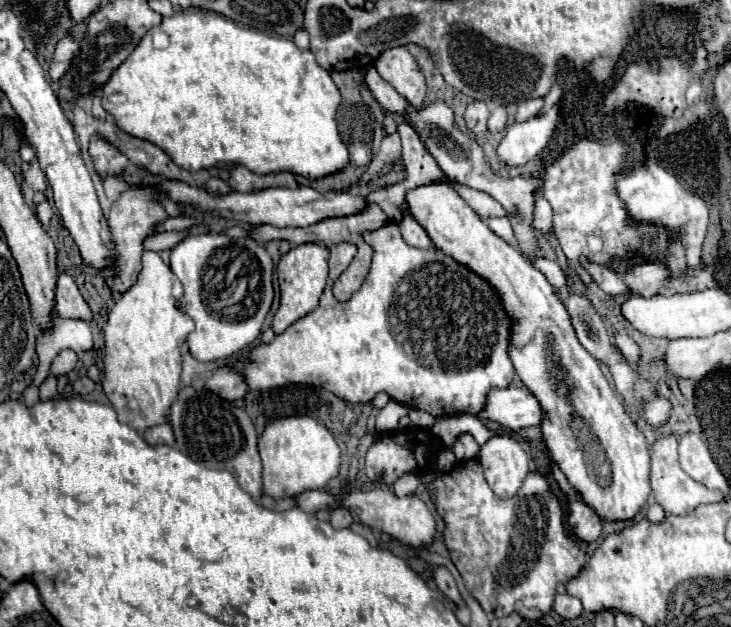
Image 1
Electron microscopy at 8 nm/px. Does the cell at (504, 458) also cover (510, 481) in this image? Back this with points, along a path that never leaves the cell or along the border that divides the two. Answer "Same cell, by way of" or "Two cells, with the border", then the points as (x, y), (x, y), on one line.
Same cell, by way of (512, 469)

